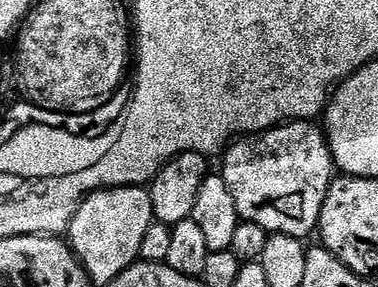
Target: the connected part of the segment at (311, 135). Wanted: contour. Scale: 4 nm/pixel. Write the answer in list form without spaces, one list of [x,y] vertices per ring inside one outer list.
[[[288,121],[274,129],[266,129],[264,133],[236,140],[222,157],[221,175],[229,192],[233,194],[233,203],[237,203],[237,211],[242,220],[257,223],[257,227],[261,227],[269,235],[280,233],[289,235],[292,239],[307,239],[310,233],[312,236],[318,230],[321,207],[333,180],[331,148],[328,147],[324,130],[320,126],[318,129],[311,121]]]

